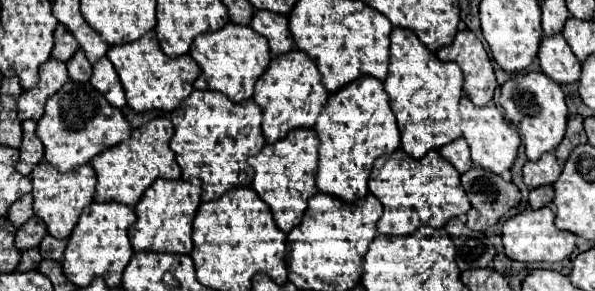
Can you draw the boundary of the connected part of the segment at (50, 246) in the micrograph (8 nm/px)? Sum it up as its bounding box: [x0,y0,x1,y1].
[39,235,67,261]

